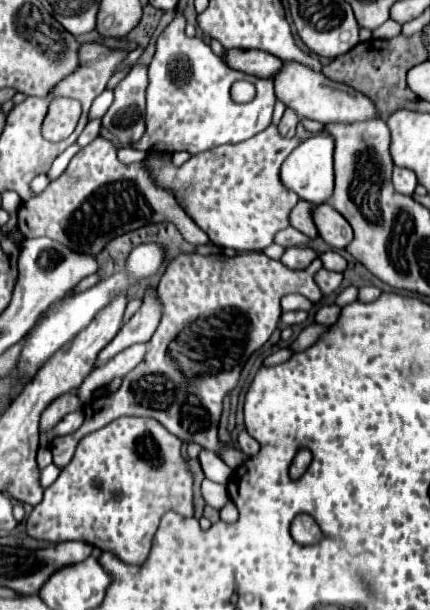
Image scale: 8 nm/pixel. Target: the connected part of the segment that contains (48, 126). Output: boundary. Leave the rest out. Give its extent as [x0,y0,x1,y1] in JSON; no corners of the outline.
[41,97,81,141]

